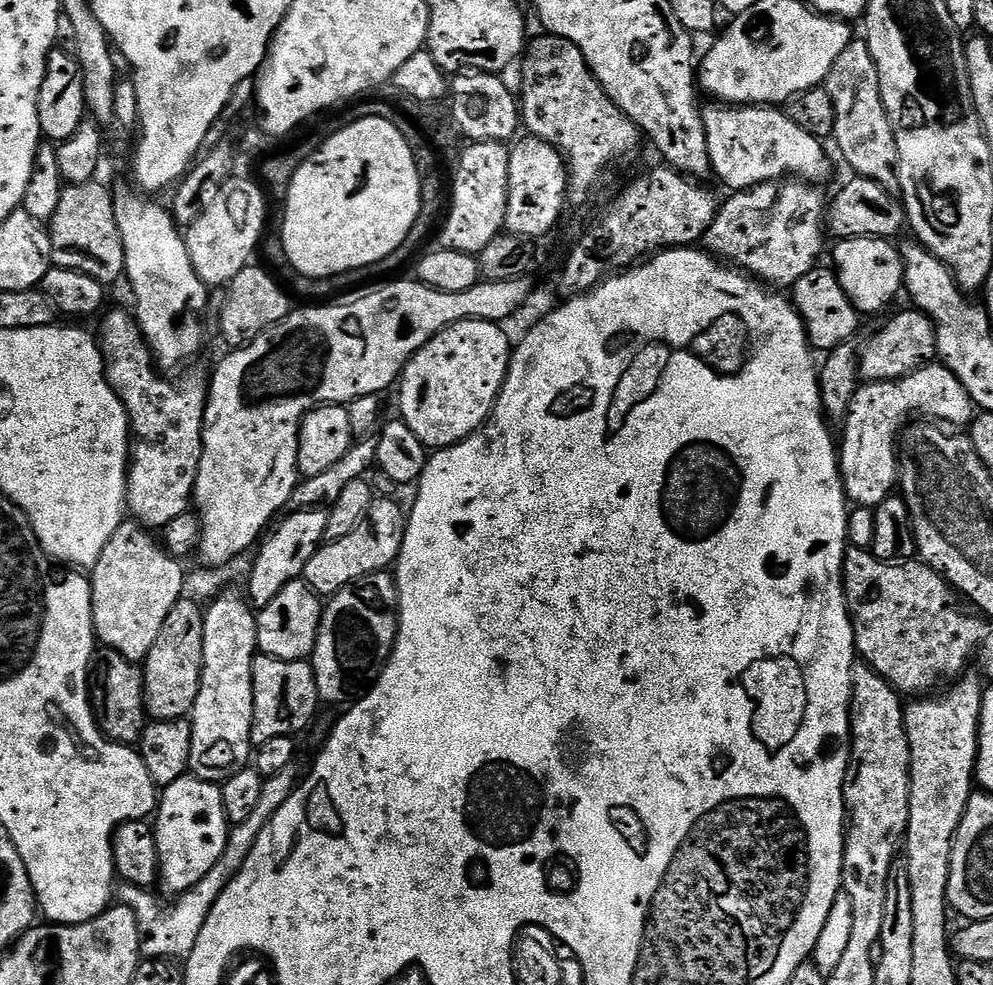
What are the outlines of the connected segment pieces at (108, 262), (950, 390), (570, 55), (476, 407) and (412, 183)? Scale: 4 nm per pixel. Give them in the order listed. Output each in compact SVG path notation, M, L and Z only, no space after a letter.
M100 183L68 184L58 202L58 210L54 210L48 233L52 247L52 262L55 267L78 270L78 274L86 274L97 280L99 284L111 286L119 276L121 279L125 275L126 250L122 246L122 234L118 230L118 218L114 218L112 188Z
M939 362L926 364L900 380L861 383L842 421L844 441L841 439L838 444L840 477L844 492L853 505L874 510L885 498L893 495L900 474L896 431L909 423L907 420L911 418L912 411L920 416L928 416L924 418L929 421L943 422L945 425L968 426L974 419L970 394L966 394L962 382L958 382L958 378L954 378L954 374Z
M540 34L536 41L524 49L519 61L520 76L524 85L518 89L519 111L522 113L522 124L531 135L542 138L547 144L553 144L564 156L568 166L568 198L574 205L584 204L588 200L588 191L600 180L600 175L611 164L628 156L642 141L640 127L618 107L602 90L602 86L594 78L588 68L586 58L582 58L582 50L561 36Z
M459 320L443 328L412 355L398 381L403 422L429 450L449 448L473 436L492 414L504 379L508 377L510 344L499 323Z
M381 116L356 118L353 124L348 124L341 132L334 133L313 156L305 155L291 180L288 181L286 191L288 191L288 201L284 204L284 225L280 228L280 240L284 243L284 256L292 263L293 273L296 276L309 276L311 280L327 280L343 272L358 270L362 266L382 262L382 258L394 254L394 250L398 250L398 246L402 246L402 242L406 242L406 238L420 213L420 171L416 165L412 148L401 132Z

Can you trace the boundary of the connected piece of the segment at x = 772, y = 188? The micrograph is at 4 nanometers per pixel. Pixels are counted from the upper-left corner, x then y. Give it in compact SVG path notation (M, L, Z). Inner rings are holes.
M789 179L787 182L773 182L771 184L759 184L746 192L732 192L729 200L719 205L716 210L716 217L710 226L710 230L706 230L702 241L703 247L707 249L711 255L719 258L724 262L731 262L735 267L745 271L749 276L763 282L772 290L790 290L798 282L798 278L802 278L802 274L810 274L812 268L817 267L820 255L824 252L824 232L826 236L826 196L824 200L824 192L819 183L809 182L807 180Z

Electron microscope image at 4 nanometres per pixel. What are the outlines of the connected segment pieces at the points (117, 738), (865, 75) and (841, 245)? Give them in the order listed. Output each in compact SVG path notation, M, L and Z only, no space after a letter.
M101 647L94 660L94 679L90 684L92 713L98 726L115 744L139 745L144 725L150 717L144 708L144 673L139 663L122 658L112 648Z
M853 38L850 46L842 50L834 62L826 81L826 87L830 98L834 102L834 130L832 136L836 140L836 148L840 156L853 168L853 173L862 178L870 178L870 182L878 182L886 191L893 194L900 191L900 155L898 154L898 142L894 138L892 123L888 117L886 106L882 102L880 83L878 82L878 70L874 66L874 58L870 54L870 46L863 38Z
M863 236L841 240L835 246L837 248L832 252L830 264L842 290L846 290L857 312L880 312L896 295L901 295L904 286L904 263L899 247L891 239Z

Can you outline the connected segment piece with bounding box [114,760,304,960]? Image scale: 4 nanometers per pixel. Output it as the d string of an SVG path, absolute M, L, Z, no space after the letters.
M295 760L285 769L265 779L257 809L246 818L246 821L235 824L229 829L226 850L223 851L222 858L214 864L214 869L210 870L205 878L200 879L187 892L181 893L175 899L177 900L175 904L161 906L153 891L134 886L132 883L121 881L116 886L114 896L117 903L130 908L138 921L139 952L143 959L182 960L193 952L214 902L221 896L222 890L229 881L236 876L237 870L243 866L252 852L258 834L268 824L269 818L289 800L290 794L299 784L304 772L303 766L301 768L299 764L300 762Z

